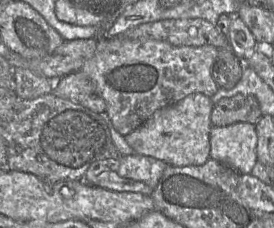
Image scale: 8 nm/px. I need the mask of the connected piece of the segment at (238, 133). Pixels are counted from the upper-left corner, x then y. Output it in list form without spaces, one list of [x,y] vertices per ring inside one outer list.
[[[237,122],[227,126],[212,126],[210,158],[242,174],[250,174],[257,162],[255,125]]]

